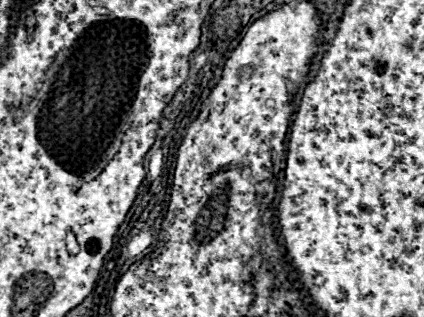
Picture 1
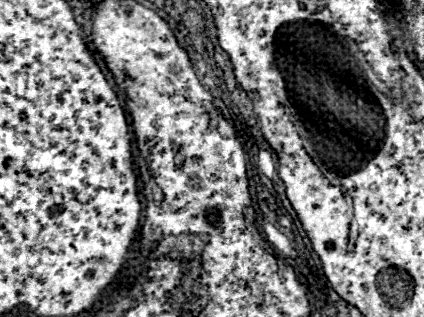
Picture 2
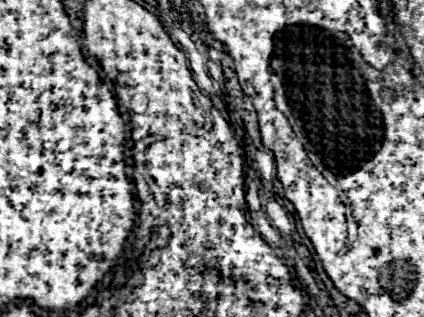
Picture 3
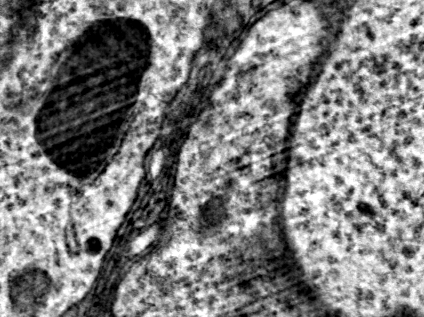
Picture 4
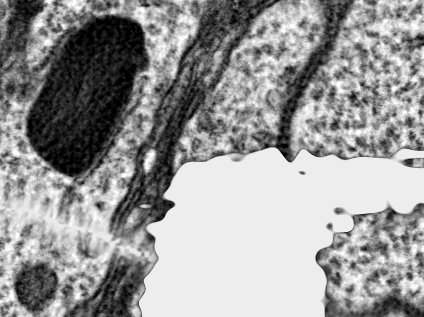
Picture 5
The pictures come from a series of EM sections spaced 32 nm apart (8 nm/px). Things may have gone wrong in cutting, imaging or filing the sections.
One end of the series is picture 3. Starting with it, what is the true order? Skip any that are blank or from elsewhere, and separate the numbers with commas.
3, 5, 2, 4, 1

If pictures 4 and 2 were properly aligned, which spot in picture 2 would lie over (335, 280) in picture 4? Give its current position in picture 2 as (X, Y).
(88, 280)

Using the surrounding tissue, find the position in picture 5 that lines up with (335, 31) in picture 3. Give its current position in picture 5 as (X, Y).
(79, 28)

